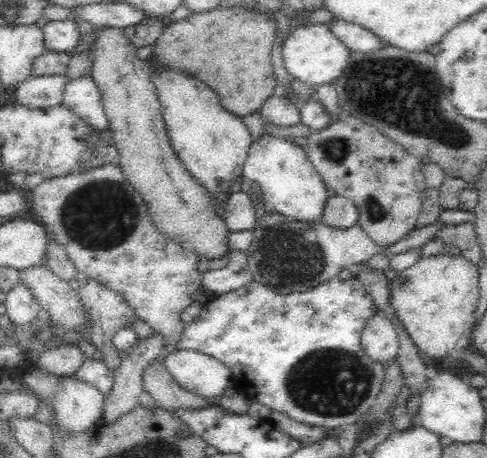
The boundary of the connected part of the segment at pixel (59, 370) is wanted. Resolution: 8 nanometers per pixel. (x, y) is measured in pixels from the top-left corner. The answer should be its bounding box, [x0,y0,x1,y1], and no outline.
[37,345,83,376]

